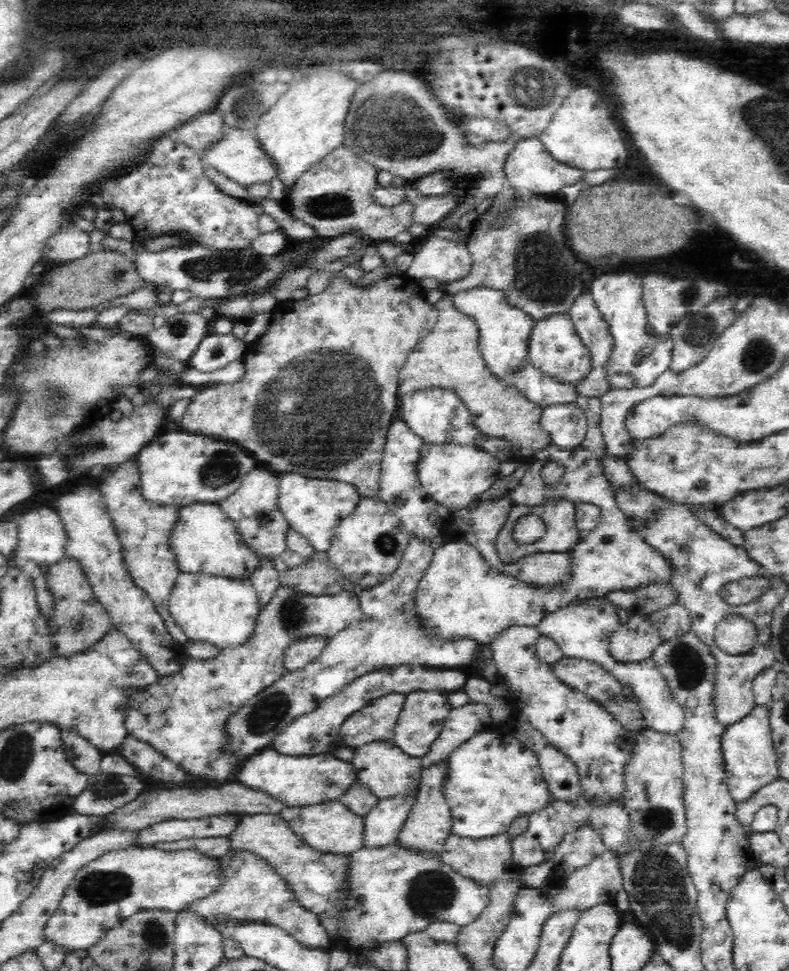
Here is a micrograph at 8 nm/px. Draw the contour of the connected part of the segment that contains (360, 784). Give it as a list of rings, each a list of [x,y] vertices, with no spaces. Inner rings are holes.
[[[356,774],[350,781],[350,784],[342,791],[339,792],[335,799],[342,806],[345,806],[346,810],[363,817],[373,806],[378,804],[380,800],[374,791],[370,788],[370,785],[364,784],[364,781]]]

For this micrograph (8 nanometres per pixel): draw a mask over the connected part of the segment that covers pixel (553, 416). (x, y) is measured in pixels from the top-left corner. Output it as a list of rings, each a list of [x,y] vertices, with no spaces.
[[[573,403],[546,405],[538,415],[538,428],[548,435],[548,444],[563,450],[582,446],[586,420]]]

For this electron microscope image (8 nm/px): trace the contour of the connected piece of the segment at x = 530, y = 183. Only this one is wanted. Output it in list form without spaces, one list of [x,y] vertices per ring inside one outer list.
[[[539,136],[520,140],[506,161],[504,171],[508,175],[509,184],[515,187],[516,191],[534,193],[543,197],[558,193],[563,186],[583,183],[588,178],[588,169],[570,166],[554,158]]]

